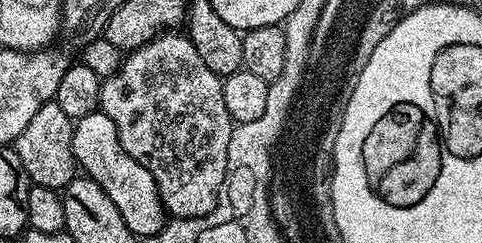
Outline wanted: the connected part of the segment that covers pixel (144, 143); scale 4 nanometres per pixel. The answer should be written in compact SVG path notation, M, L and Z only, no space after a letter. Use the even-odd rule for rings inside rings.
M164 31L147 44L127 52L121 65L105 78L100 91L101 112L116 123L118 142L140 163L152 171L160 199L167 214L174 219L203 217L218 208L218 198L224 192L226 168L228 167L228 143L232 139L235 122L224 107L223 78L214 74L200 60L187 34Z

